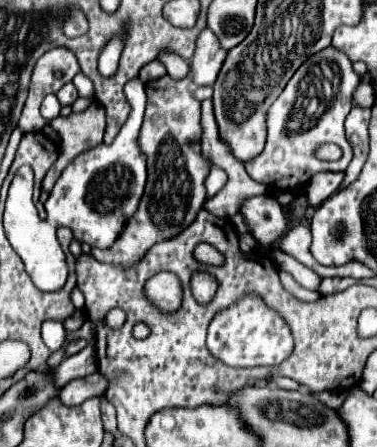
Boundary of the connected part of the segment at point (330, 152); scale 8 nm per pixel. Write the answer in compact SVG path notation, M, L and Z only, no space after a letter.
M323 145L323 147L319 147L317 155L319 155L319 159L325 159L325 161L337 161L337 159L341 159L341 149L337 145Z

